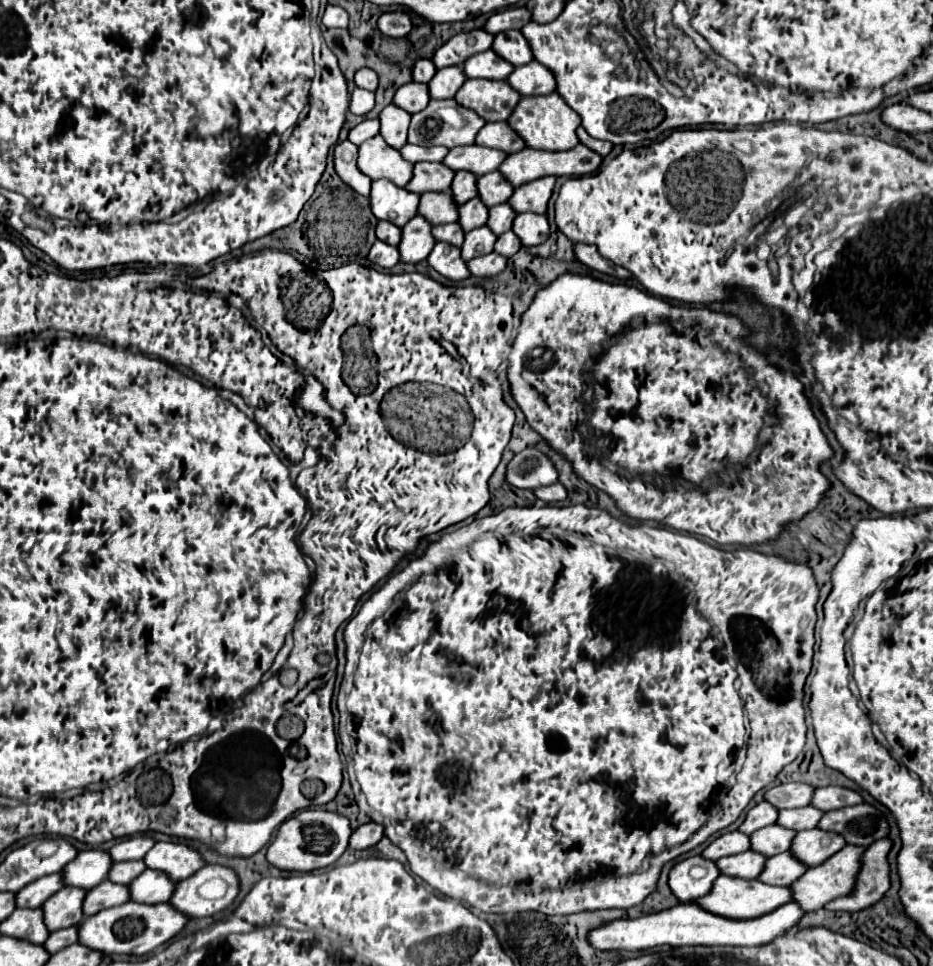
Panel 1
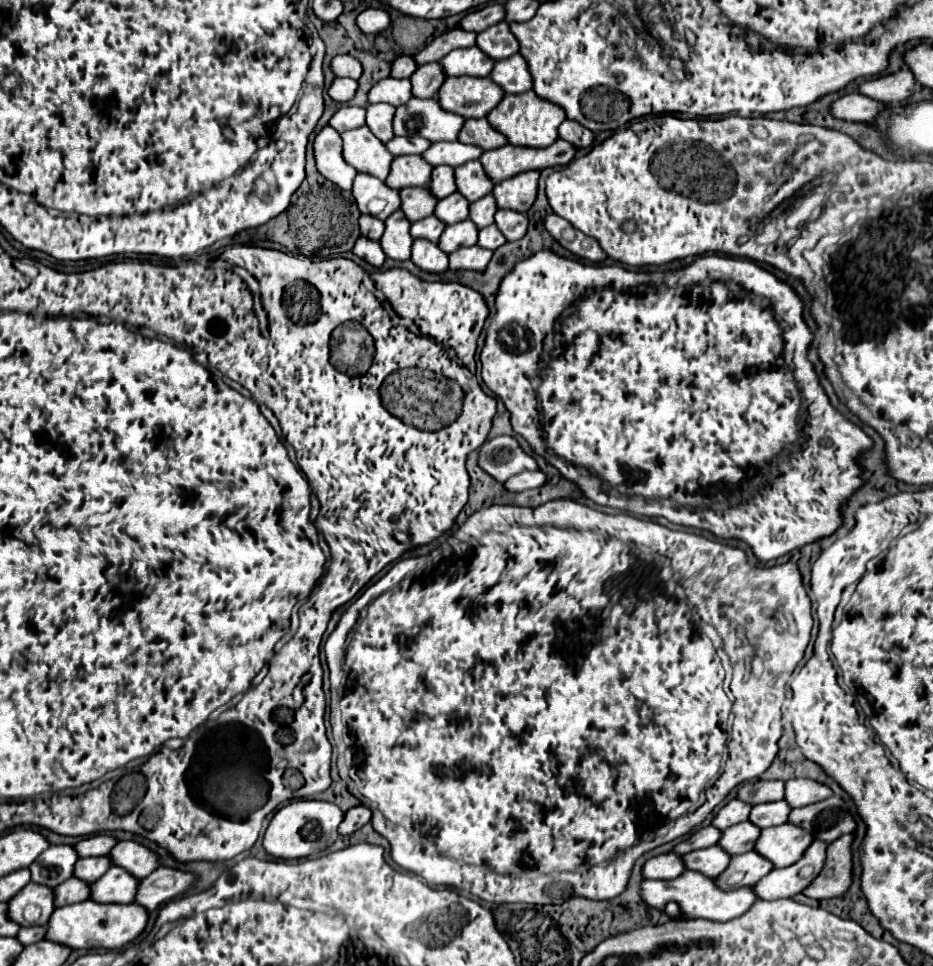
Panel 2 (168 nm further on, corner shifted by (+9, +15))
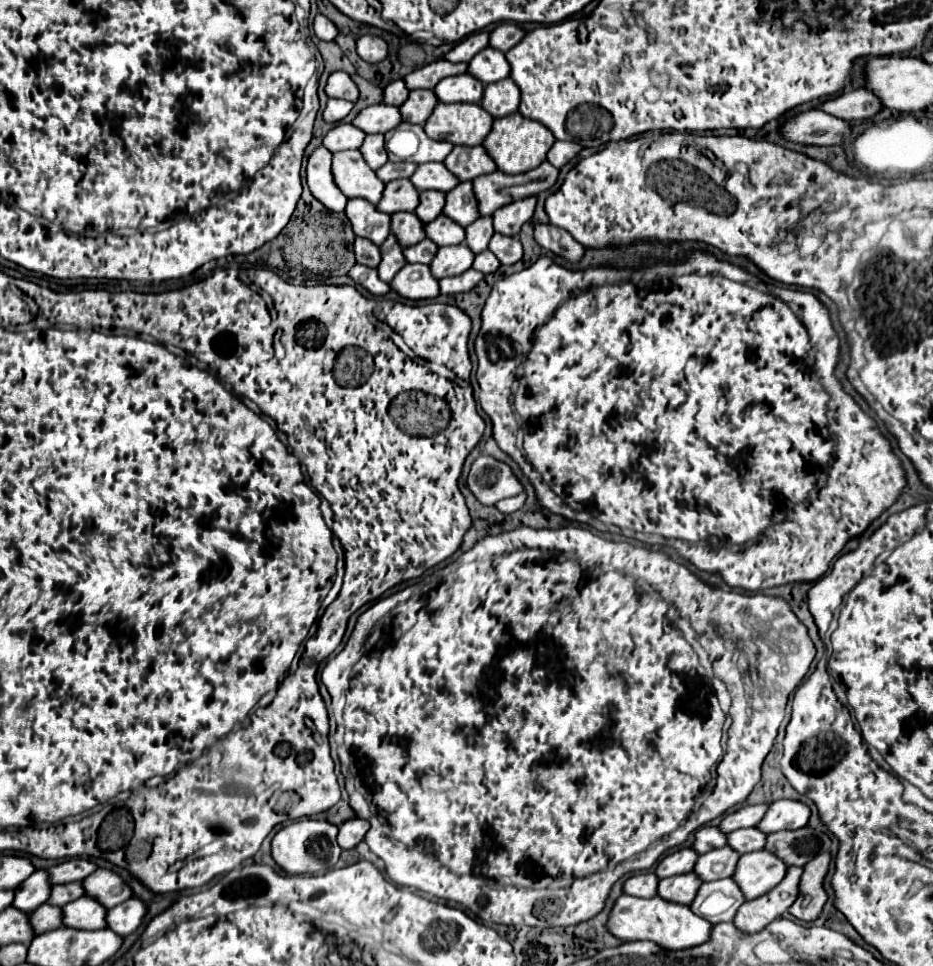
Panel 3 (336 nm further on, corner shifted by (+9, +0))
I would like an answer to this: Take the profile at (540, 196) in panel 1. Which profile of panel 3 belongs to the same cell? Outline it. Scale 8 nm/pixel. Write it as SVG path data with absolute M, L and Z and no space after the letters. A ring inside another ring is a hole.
M529 197L529 199L519 199L509 207L501 207L501 211L495 211L493 213L495 231L503 235L517 235L521 227L533 217L535 203L537 197Z

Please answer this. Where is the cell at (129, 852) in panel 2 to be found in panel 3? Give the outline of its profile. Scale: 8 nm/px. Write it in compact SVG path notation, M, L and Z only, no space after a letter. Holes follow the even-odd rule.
M97 869L83 879L83 887L87 895L99 899L107 909L127 901L133 895L131 887L121 879L121 875L111 869Z

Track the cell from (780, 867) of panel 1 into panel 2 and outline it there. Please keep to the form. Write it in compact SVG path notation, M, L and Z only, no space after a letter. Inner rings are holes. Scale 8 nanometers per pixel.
M747 852L741 856L733 856L729 866L717 876L715 884L721 890L735 890L743 886L757 884L765 874L771 872L769 860L763 860L763 856L757 856L757 852Z

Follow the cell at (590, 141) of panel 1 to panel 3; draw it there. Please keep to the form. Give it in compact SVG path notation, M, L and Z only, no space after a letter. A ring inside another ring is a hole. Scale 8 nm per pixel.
M555 141L549 155L547 155L547 161L553 163L555 167L563 167L565 163L569 163L573 157L577 157L583 149L577 147L575 143L567 143L567 141Z

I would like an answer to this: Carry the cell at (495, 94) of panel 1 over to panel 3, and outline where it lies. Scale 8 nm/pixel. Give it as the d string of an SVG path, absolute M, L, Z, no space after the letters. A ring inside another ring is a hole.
M437 103L425 123L425 133L453 145L481 145L493 117L479 103Z

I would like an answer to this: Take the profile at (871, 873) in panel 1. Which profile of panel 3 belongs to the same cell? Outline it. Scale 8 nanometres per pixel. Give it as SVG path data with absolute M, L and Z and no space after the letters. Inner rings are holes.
M825 853L825 855L817 855L805 865L799 883L801 893L797 901L789 907L789 913L795 915L797 919L815 921L821 915L823 905L827 903L827 891L823 887L823 879L829 871L829 863L831 863L831 853Z

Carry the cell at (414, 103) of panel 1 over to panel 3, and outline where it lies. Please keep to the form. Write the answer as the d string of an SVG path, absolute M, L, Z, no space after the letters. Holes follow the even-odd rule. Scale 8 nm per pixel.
M379 103L373 107L365 107L355 119L353 125L363 129L365 133L387 133L401 123L401 111L395 105Z

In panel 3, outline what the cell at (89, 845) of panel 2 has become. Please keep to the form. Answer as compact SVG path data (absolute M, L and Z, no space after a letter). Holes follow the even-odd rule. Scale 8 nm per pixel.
M69 859L69 861L63 861L55 867L49 867L49 875L51 875L51 883L59 885L59 883L83 881L95 869L97 869L97 865L87 861L87 859Z

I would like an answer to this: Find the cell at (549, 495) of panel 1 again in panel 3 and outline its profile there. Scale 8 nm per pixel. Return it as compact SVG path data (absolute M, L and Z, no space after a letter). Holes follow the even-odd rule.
M519 493L519 495L515 495L515 497L507 497L507 499L497 501L495 507L497 507L501 513L513 513L513 511L517 511L517 509L523 507L525 499L527 499L527 495L525 495L525 493Z

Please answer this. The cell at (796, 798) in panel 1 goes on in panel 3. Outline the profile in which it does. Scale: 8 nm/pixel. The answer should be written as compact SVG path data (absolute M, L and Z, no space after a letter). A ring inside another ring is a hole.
M759 803L759 805L745 805L733 813L729 813L723 821L721 821L721 831L725 833L731 833L735 829L743 829L743 827L755 827L763 817L765 817L765 811L769 809L769 805L765 803Z

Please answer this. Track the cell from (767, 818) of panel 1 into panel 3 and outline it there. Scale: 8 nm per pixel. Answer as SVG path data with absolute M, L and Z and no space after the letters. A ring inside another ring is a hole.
M707 825L707 827L703 827L701 831L695 833L693 849L697 853L707 853L711 849L725 847L725 845L727 845L727 835L719 827L715 827L715 825Z

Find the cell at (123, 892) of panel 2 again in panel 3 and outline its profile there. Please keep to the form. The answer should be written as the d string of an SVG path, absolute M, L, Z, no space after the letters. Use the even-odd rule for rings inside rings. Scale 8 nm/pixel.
M83 895L81 899L75 899L73 903L67 903L63 907L63 925L73 929L87 929L87 931L103 929L107 927L105 923L107 911L109 909L101 907L97 899L93 899L91 895Z

